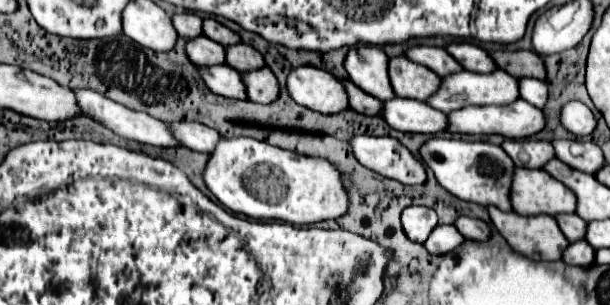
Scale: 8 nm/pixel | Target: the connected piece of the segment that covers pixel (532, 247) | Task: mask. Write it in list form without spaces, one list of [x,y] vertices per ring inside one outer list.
[[[488,207],[490,219],[494,223],[494,227],[498,229],[498,233],[508,241],[508,245],[534,261],[560,261],[562,253],[568,245],[568,239],[564,237],[564,233],[560,233],[560,227],[556,225],[556,219],[550,215],[536,215],[536,217],[522,217],[518,213],[504,213],[496,207]]]

